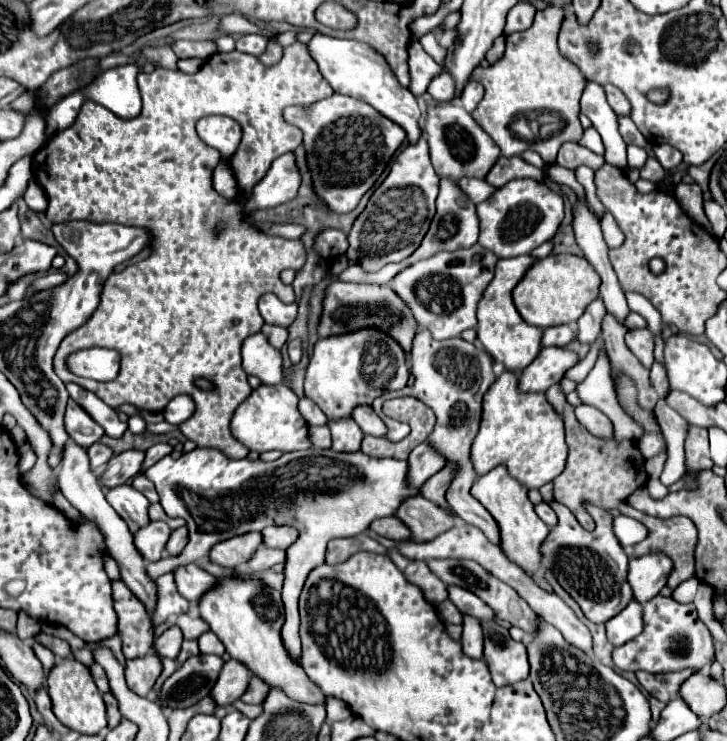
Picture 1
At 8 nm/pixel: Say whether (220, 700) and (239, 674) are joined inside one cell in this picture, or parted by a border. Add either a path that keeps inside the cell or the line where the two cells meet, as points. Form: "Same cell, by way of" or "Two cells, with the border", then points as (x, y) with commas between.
Same cell, by way of (230, 687)

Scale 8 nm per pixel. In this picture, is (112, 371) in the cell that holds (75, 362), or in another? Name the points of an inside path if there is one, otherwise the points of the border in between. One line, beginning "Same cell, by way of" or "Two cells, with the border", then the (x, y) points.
Same cell, by way of (89, 361)

